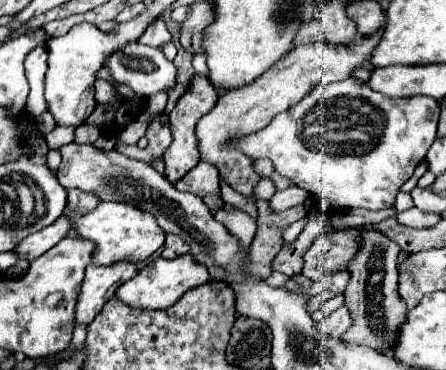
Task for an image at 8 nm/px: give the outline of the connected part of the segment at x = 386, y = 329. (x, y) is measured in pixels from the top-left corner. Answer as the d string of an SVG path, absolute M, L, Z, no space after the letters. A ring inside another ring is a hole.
M365 225L365 235L363 235L363 245L349 265L351 281L345 291L345 307L349 307L353 315L353 325L345 335L341 335L341 341L351 341L351 343L365 343L373 347L375 351L383 353L385 347L393 345L393 339L397 339L397 323L401 323L401 315L405 315L407 305L397 293L397 281L399 281L399 271L397 271L397 255L399 255L397 243L391 239L385 239L385 235L377 235L371 225Z

